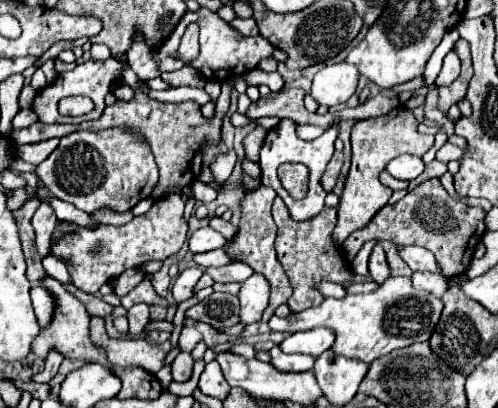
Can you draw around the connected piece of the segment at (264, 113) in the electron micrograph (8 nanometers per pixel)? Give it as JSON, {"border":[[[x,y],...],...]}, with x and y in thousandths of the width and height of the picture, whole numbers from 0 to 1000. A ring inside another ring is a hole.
{"border":[[[564,218],[560,228],[540,228],[536,238],[524,238],[520,248],[504,252],[492,282],[500,292],[524,292],[524,287],[564,287],[584,292],[592,301],[633,301],[633,306],[661,306],[673,282],[637,282],[620,277],[608,257],[612,223],[608,218]]]}

